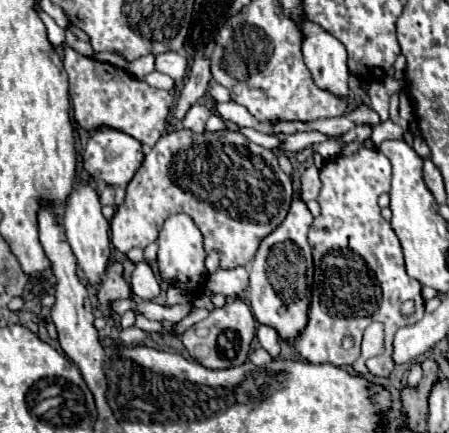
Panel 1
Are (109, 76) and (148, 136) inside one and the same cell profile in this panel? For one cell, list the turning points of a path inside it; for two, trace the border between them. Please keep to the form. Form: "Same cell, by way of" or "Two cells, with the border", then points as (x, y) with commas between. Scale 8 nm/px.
Same cell, by way of (140, 109)

